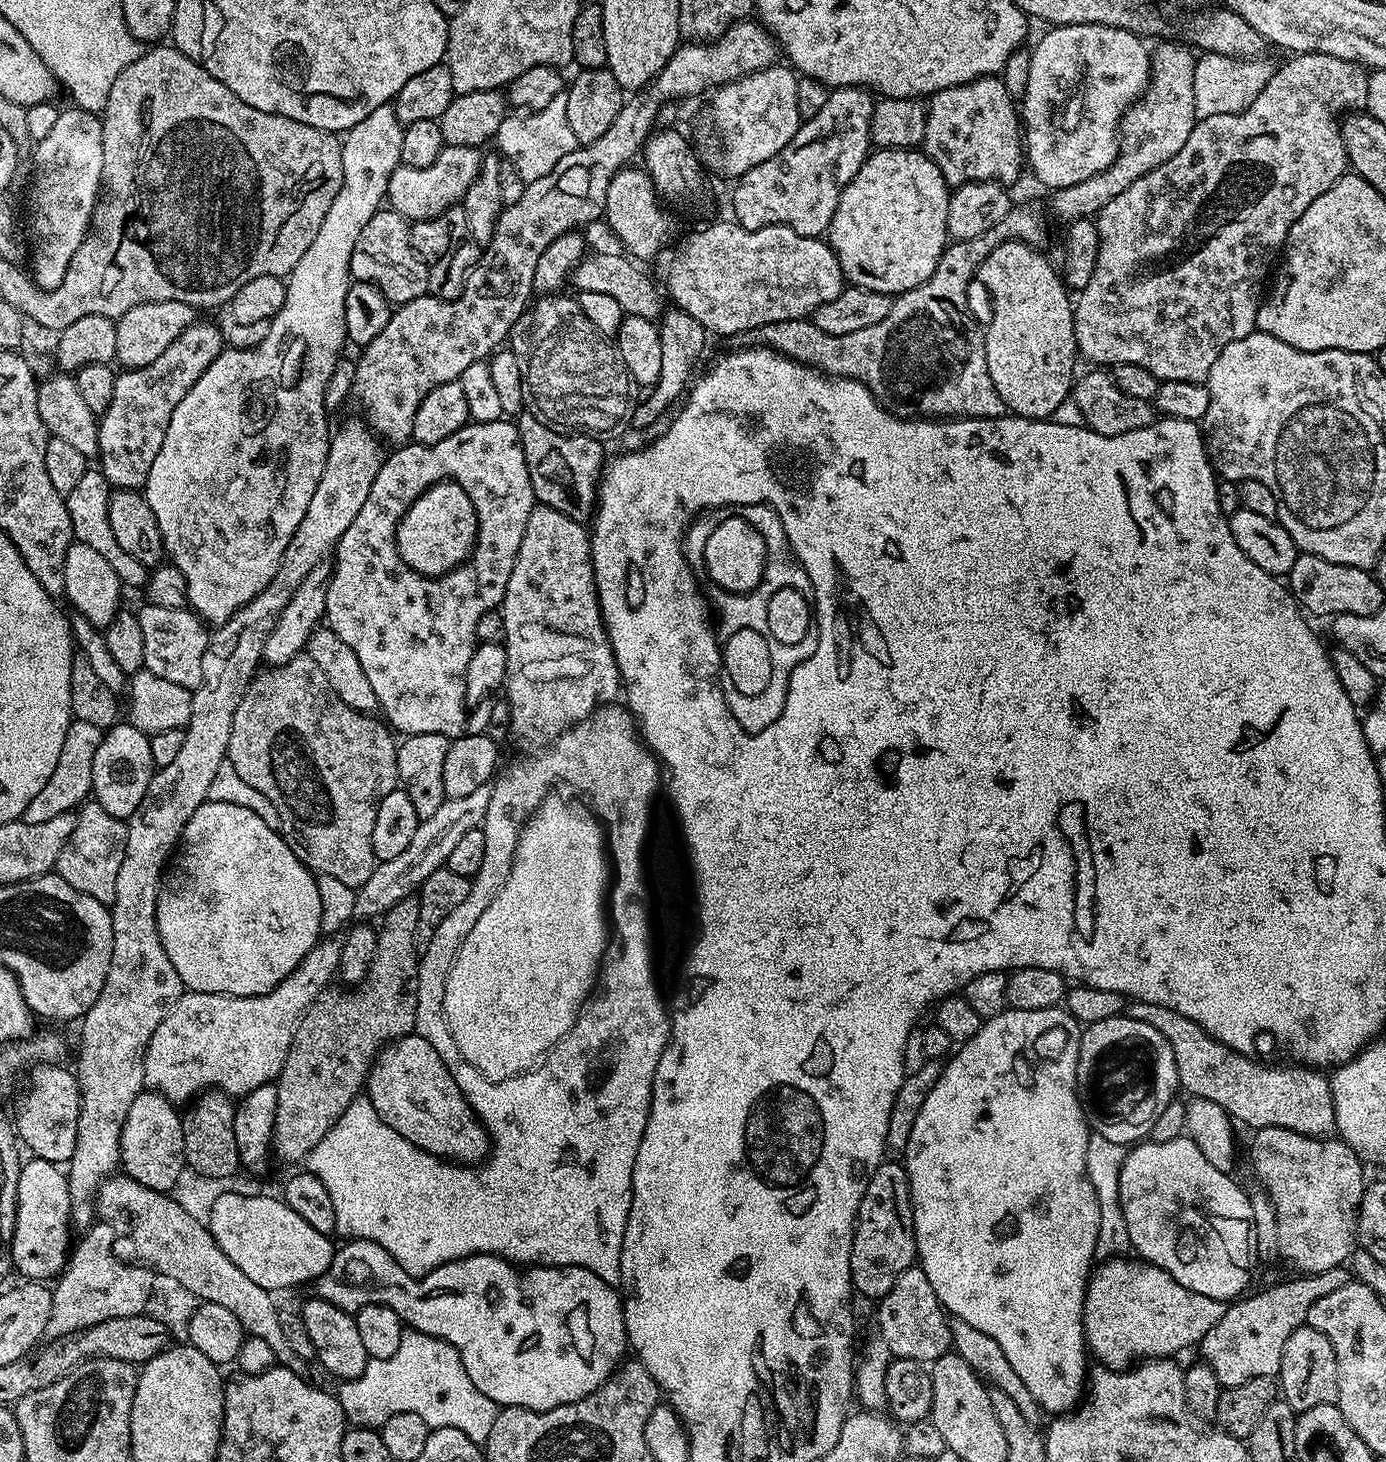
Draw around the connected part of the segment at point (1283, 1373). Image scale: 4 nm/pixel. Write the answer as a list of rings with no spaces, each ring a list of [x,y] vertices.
[[[1307,1326],[1294,1330],[1286,1338],[1286,1350],[1282,1350],[1282,1366],[1278,1377],[1278,1388],[1282,1398],[1297,1413],[1314,1406],[1335,1404],[1338,1398],[1338,1358],[1330,1338]]]

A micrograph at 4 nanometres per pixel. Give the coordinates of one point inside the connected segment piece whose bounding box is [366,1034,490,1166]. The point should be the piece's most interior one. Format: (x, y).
(412, 1090)

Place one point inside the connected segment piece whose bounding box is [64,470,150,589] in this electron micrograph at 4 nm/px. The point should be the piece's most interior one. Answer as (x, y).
(88, 504)

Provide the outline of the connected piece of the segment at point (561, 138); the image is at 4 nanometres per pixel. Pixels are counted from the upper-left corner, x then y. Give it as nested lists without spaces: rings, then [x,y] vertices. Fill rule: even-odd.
[[[561,94],[558,98],[554,98],[550,106],[542,106],[542,110],[537,112],[525,111],[523,114],[505,116],[502,126],[498,126],[496,131],[494,144],[495,147],[500,147],[499,155],[513,164],[514,169],[518,170],[524,181],[537,180],[542,178],[542,174],[550,174],[550,170],[554,170],[554,166],[558,166],[558,162],[562,162],[566,154],[570,154],[578,147],[574,130],[570,130],[570,122],[566,122],[566,95]]]

